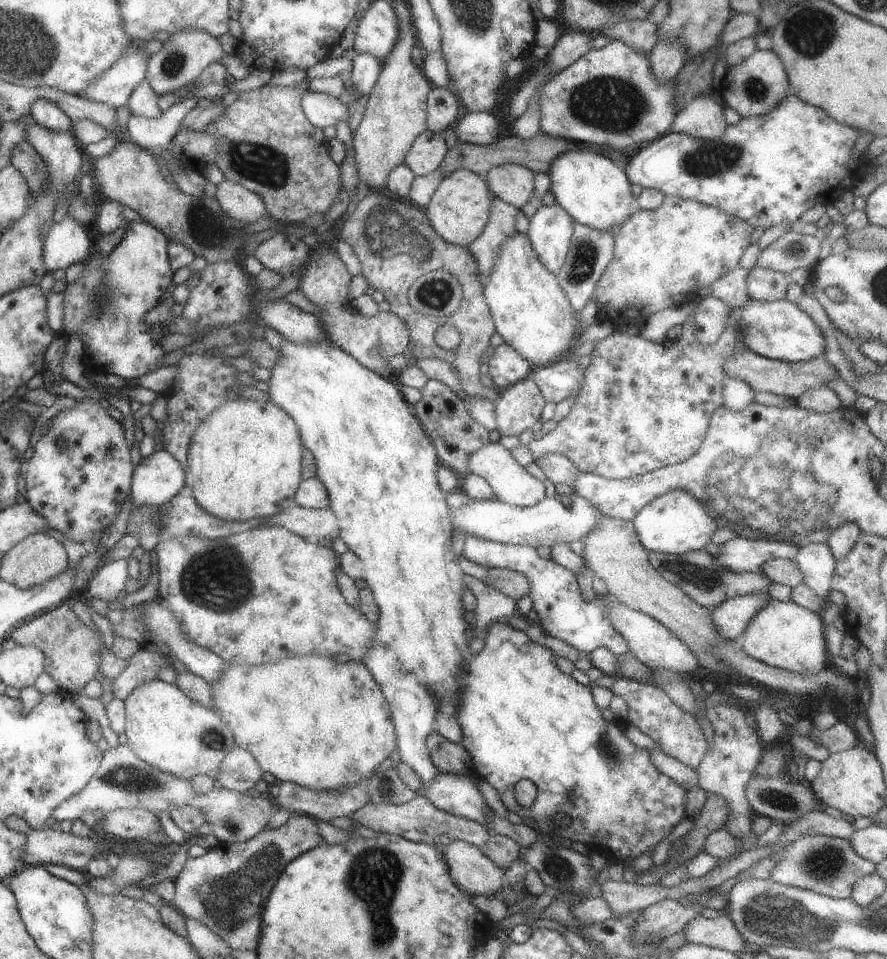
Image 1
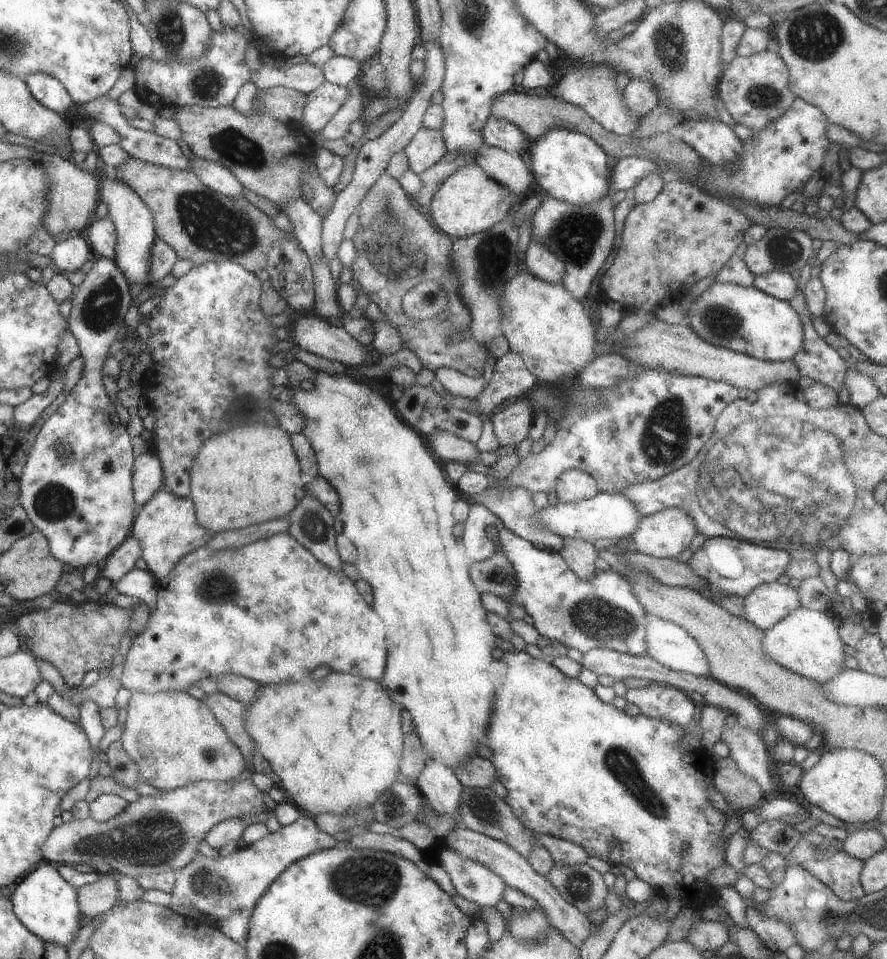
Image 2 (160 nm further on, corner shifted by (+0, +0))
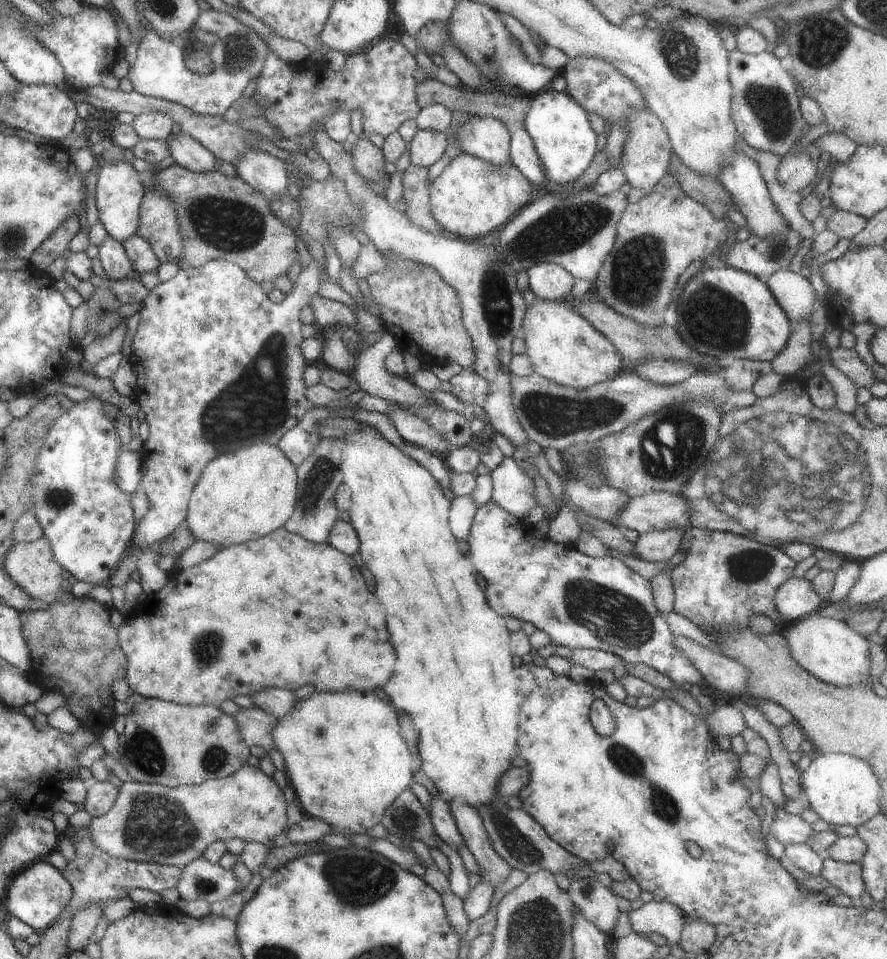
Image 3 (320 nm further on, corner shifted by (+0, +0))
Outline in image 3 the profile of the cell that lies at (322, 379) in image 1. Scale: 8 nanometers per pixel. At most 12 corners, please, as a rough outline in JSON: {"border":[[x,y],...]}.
{"border":[[369,424],[331,437],[348,524],[443,800],[517,756],[505,622],[435,479]]}

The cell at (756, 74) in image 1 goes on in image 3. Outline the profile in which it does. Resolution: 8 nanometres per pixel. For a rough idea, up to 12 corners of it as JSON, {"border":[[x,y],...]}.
{"border":[[728,52],[730,117],[778,157],[806,124],[785,62]]}

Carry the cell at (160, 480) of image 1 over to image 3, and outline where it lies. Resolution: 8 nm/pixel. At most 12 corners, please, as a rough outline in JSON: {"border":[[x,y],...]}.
{"border":[[119,452],[115,482],[121,492],[133,494],[141,484],[140,452]]}

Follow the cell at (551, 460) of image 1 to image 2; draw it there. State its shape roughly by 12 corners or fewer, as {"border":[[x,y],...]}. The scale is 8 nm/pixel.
{"border":[[563,470],[554,500],[575,502],[600,493],[581,470]]}

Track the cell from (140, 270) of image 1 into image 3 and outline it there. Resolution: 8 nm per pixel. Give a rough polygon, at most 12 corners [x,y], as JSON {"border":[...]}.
{"border":[[117,160],[99,168],[93,204],[110,238],[135,234],[140,175]]}

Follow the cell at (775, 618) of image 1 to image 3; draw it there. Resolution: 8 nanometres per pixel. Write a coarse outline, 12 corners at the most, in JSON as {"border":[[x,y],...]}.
{"border":[[817,610],[779,628],[816,680],[863,684],[869,642]]}

